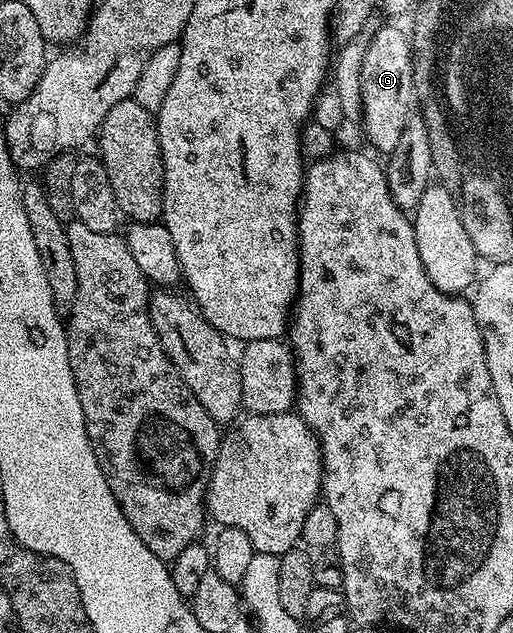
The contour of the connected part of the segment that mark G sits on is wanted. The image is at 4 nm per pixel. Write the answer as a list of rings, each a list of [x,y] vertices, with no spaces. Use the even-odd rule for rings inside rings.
[[[382,24],[382,27],[369,35],[367,51],[364,52],[362,81],[362,125],[364,138],[371,142],[377,153],[388,156],[400,144],[400,135],[404,133],[402,121],[405,117],[406,102],[409,102],[410,63],[408,44],[398,29]]]

